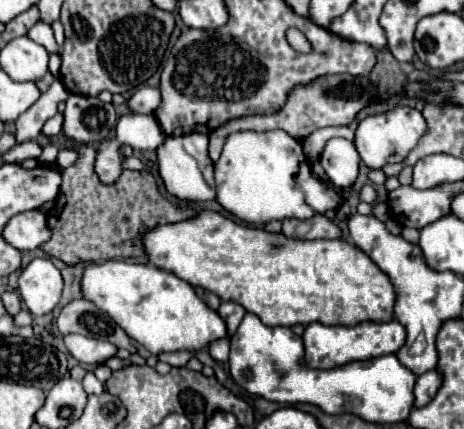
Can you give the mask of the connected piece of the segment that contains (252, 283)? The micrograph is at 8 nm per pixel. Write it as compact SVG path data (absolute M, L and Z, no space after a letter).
M201 210L191 220L163 224L143 234L143 248L157 268L217 294L223 302L243 306L267 326L311 322L355 326L367 320L393 320L395 290L389 276L347 240L295 240Z

